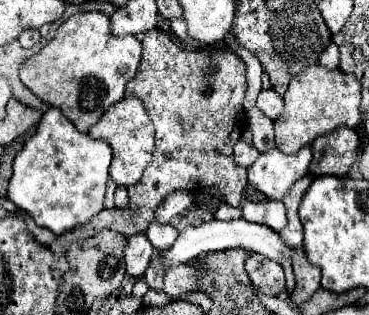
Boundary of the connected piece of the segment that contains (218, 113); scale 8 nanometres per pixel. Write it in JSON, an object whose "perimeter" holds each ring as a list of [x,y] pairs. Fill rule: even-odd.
{"perimeter":[[[152,29],[144,35],[144,51],[138,73],[126,85],[126,95],[144,101],[156,127],[156,149],[142,179],[128,187],[128,207],[104,209],[86,227],[74,227],[50,245],[58,255],[66,253],[72,241],[96,235],[102,229],[118,231],[126,237],[144,233],[152,223],[158,205],[178,189],[218,187],[226,203],[238,207],[248,185],[246,169],[234,163],[234,143],[246,129],[242,101],[246,93],[246,65],[228,49],[216,53],[204,49],[184,49],[168,31]]]}

